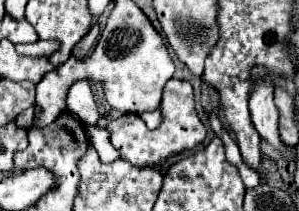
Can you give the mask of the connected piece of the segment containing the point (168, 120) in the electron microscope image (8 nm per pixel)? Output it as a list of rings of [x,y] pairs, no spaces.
[[[168,80],[164,88],[168,88],[168,92],[162,94],[162,116],[164,118],[156,130],[148,130],[144,120],[138,114],[132,114],[132,116],[122,114],[120,118],[116,118],[108,124],[108,130],[112,132],[110,142],[120,152],[120,158],[128,160],[130,164],[134,164],[138,168],[158,164],[160,160],[168,158],[170,154],[178,154],[178,152],[196,148],[206,136],[206,126],[200,122],[196,108],[194,108],[194,90],[192,90],[190,82]]]

